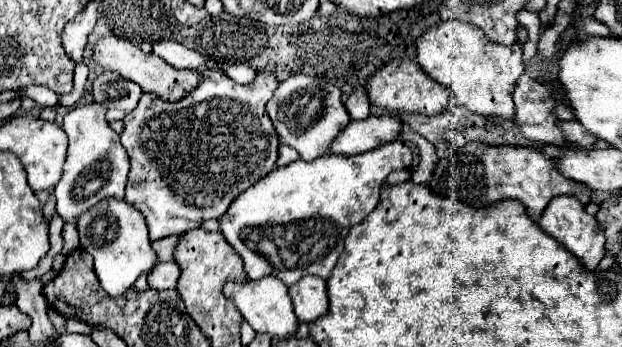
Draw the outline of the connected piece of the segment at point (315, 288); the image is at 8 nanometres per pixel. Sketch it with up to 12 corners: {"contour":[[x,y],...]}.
{"contour":[[304,276],[290,286],[298,322],[328,312],[326,282]]}

